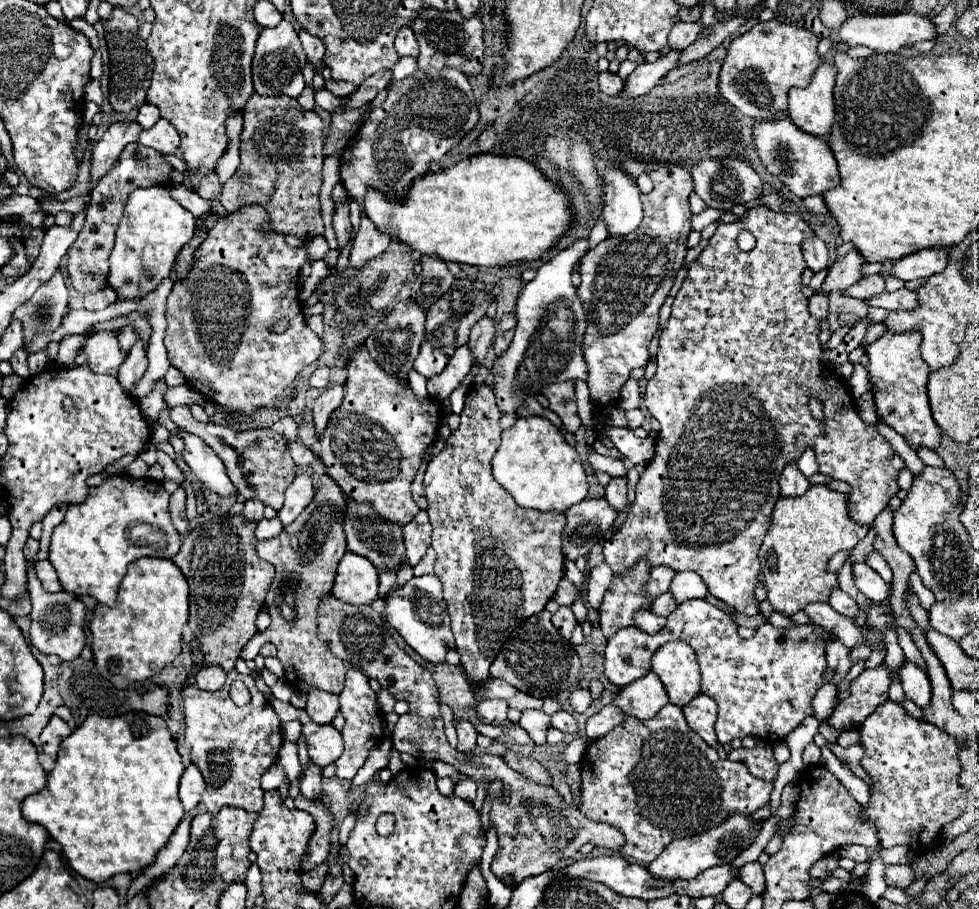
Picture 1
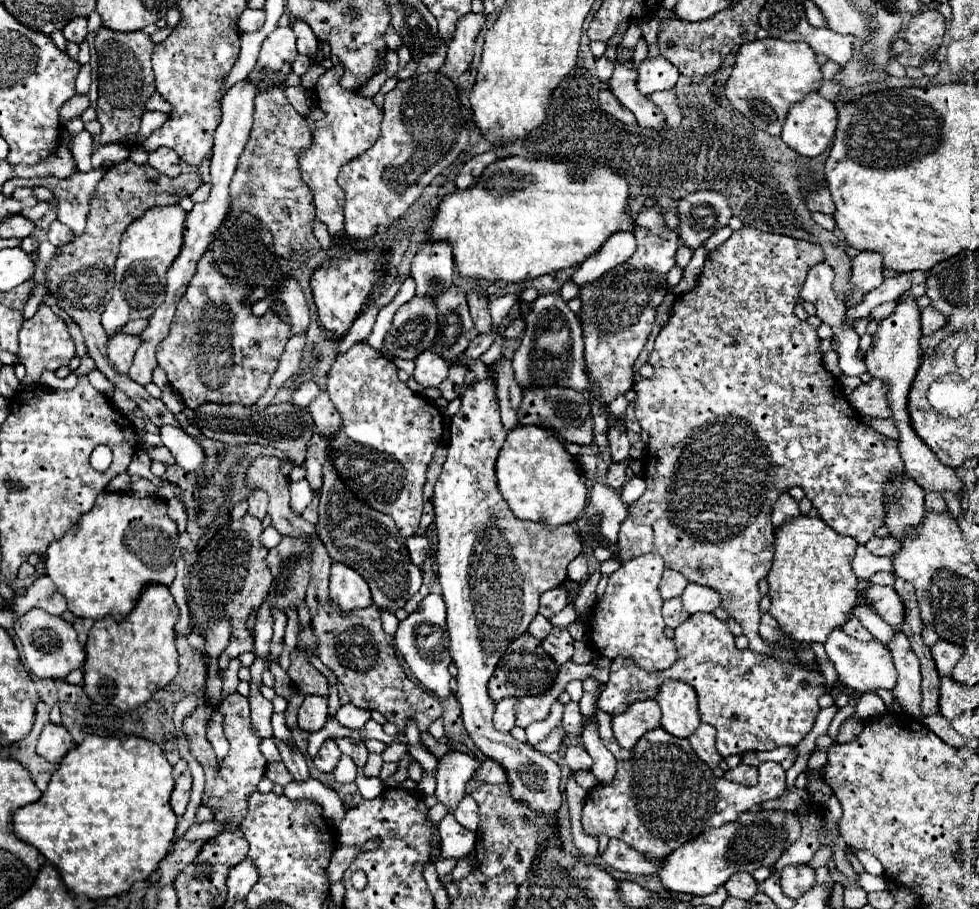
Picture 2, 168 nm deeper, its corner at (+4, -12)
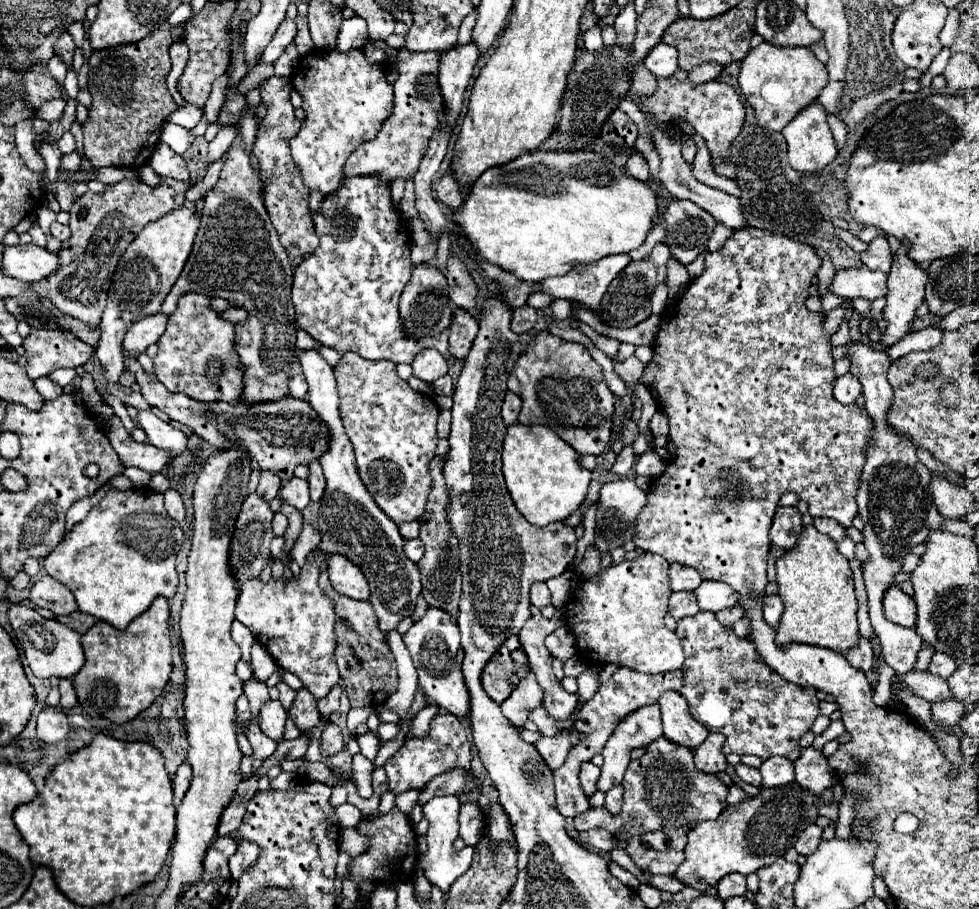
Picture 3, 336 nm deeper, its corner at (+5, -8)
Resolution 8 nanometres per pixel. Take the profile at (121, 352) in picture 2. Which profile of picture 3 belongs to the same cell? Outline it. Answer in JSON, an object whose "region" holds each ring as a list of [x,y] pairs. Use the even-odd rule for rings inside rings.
{"region":[[[154,314],[136,320],[136,324],[126,332],[124,338],[124,352],[128,358],[138,358],[150,344],[154,344],[162,332],[166,330],[166,316],[164,314]]]}

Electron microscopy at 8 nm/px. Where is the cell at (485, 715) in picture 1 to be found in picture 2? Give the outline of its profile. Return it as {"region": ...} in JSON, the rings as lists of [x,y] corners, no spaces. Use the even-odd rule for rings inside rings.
{"region":[[[505,698],[495,706],[493,724],[499,732],[511,732],[515,726],[515,712],[517,712],[517,700],[519,698]]]}

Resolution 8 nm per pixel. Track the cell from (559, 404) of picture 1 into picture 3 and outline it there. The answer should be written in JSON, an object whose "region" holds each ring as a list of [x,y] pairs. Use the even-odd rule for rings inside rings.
{"region":[[[542,330],[516,360],[508,378],[508,390],[522,398],[520,424],[548,426],[578,454],[598,456],[606,450],[612,432],[614,398],[604,382],[600,366],[582,344],[566,342]]]}

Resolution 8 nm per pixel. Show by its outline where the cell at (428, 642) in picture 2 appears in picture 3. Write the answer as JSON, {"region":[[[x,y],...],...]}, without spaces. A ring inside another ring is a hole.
{"region":[[[428,608],[426,614],[412,624],[412,628],[404,634],[404,644],[416,664],[418,682],[424,694],[436,702],[440,708],[448,710],[454,716],[466,716],[468,714],[468,690],[462,680],[460,664],[454,662],[456,652],[460,648],[460,632],[456,624],[452,622],[452,616],[448,612],[442,612],[438,608]]]}

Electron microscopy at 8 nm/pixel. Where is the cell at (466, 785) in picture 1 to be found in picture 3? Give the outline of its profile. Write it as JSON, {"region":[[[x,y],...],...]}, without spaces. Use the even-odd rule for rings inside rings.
{"region":[[[474,802],[462,804],[460,806],[460,838],[466,844],[476,846],[482,838],[482,830],[484,830],[484,816],[478,804]]]}

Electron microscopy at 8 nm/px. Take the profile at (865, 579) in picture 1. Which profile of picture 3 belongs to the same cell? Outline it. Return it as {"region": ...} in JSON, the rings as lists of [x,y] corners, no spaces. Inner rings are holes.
{"region":[[[892,586],[884,592],[884,616],[894,624],[912,628],[916,622],[916,604],[898,586]]]}

